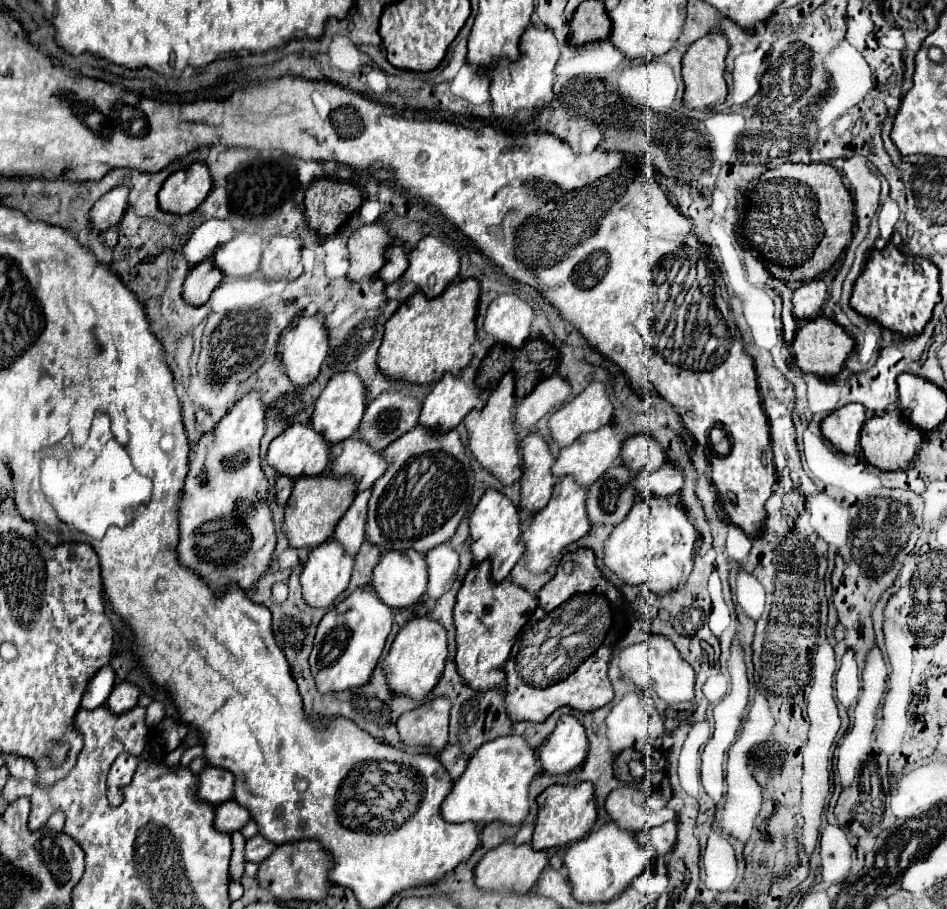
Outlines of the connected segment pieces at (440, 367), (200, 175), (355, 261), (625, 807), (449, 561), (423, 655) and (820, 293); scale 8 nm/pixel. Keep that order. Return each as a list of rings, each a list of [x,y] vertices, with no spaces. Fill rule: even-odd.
[[[476,278],[452,282],[440,298],[426,298],[414,292],[386,322],[382,346],[378,350],[378,366],[388,378],[402,378],[414,384],[440,380],[442,374],[458,374],[474,356],[470,346],[476,342],[476,306],[480,284]]]
[[[192,162],[188,168],[168,176],[160,188],[158,202],[164,212],[188,214],[196,210],[212,190],[212,176],[204,162]]]
[[[376,220],[350,234],[350,270],[348,278],[358,282],[362,278],[374,276],[384,266],[384,254],[388,246],[388,228],[384,222]]]
[[[636,786],[612,790],[606,798],[606,812],[618,826],[632,832],[642,832],[676,818],[676,812],[668,806],[662,792]]]
[[[448,542],[432,548],[426,554],[428,562],[428,596],[438,600],[452,588],[456,570],[458,570],[458,554],[452,550]]]
[[[430,616],[412,618],[408,620],[400,632],[396,634],[390,652],[386,656],[386,680],[388,686],[396,694],[404,694],[410,698],[424,698],[440,680],[444,672],[444,660],[448,654],[448,642],[446,642],[446,628],[432,620]]]
[[[816,278],[816,280],[802,284],[800,288],[794,290],[794,298],[792,298],[794,316],[800,320],[814,318],[820,312],[826,296],[828,296],[828,286],[824,280]]]

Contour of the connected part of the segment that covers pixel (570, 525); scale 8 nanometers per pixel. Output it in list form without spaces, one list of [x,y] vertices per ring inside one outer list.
[[[564,476],[556,486],[548,506],[532,516],[532,522],[526,532],[522,532],[522,542],[526,544],[526,568],[534,574],[544,572],[562,548],[580,540],[590,530],[590,522],[586,516],[586,488],[580,486],[572,476]]]

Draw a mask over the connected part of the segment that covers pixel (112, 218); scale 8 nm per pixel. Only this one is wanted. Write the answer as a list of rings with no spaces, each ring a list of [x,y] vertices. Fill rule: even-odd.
[[[116,186],[92,206],[90,222],[98,232],[108,230],[110,226],[116,226],[122,220],[128,208],[128,194],[130,190],[126,186]]]

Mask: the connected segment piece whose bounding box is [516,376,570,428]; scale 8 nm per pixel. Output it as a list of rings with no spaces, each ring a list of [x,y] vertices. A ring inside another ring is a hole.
[[[550,376],[540,382],[528,396],[516,402],[516,422],[522,428],[534,426],[552,408],[564,404],[570,396],[570,384],[560,376]]]

